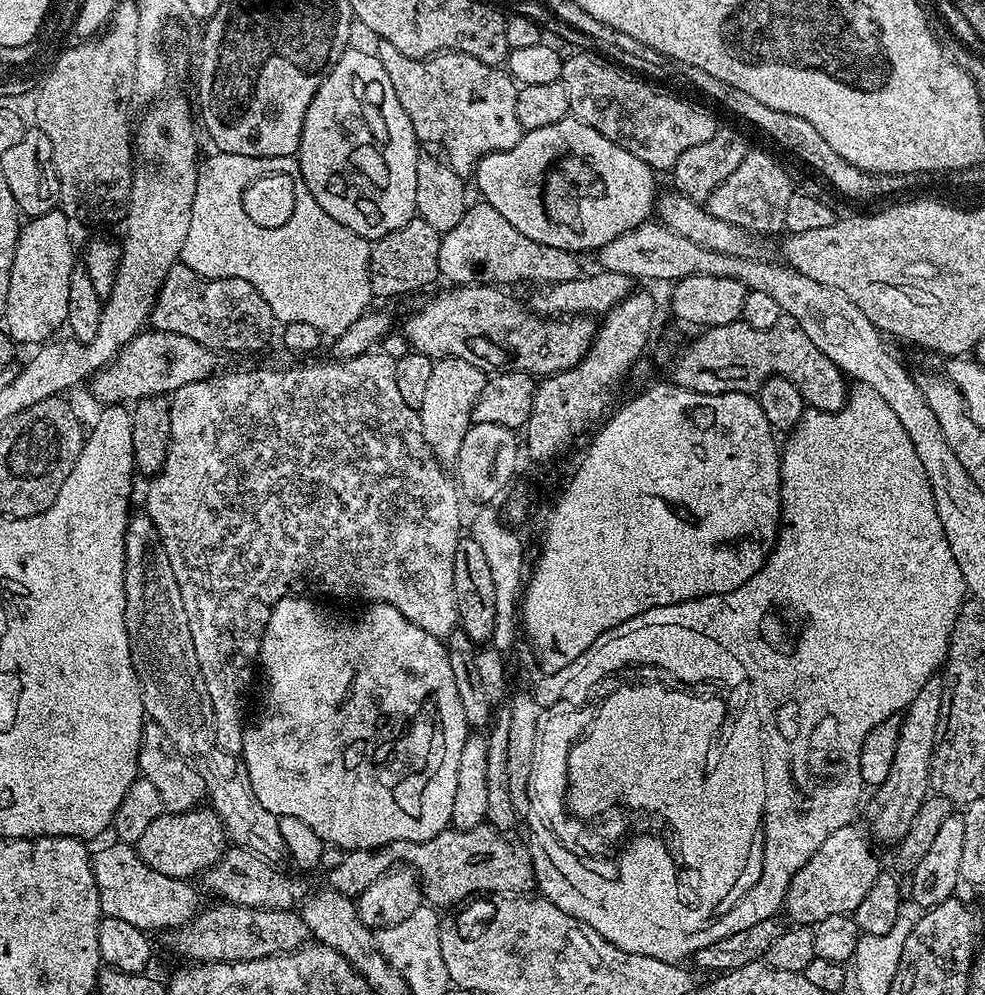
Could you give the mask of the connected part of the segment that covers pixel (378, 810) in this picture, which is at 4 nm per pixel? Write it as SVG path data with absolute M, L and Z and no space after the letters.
M289 594L272 605L272 613L260 638L258 664L264 667L264 705L256 721L244 729L243 771L250 778L252 793L275 816L293 816L313 828L320 839L345 850L381 848L395 840L429 840L451 825L454 810L454 790L458 790L458 758L466 735L466 724L461 717L457 687L445 641L439 636L414 626L394 606L372 602L361 616L353 620L336 620L323 612L312 600L300 594Z

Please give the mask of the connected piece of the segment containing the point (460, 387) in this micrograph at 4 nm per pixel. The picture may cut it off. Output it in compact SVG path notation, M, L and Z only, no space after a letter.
M453 356L439 357L430 373L426 395L422 398L420 414L420 429L425 435L433 456L444 466L455 465L458 450L462 450L462 438L466 438L472 427L472 411L482 394L482 386L486 379L485 369L474 366L462 358Z

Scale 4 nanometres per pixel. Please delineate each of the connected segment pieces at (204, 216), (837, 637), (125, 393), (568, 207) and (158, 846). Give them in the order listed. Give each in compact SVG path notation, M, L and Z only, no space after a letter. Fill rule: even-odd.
M213 151L208 161L199 165L196 173L196 193L194 206L190 214L190 234L186 234L186 242L180 251L180 260L190 270L208 280L218 278L242 278L250 282L266 298L273 317L277 321L310 322L325 337L341 336L364 312L369 311L368 304L374 299L370 262L372 250L369 241L357 232L351 232L342 226L310 194L306 182L296 180L296 201L294 214L290 214L290 222L277 228L263 228L246 214L244 209L244 191L253 179L265 171L265 161L259 156L243 156L229 152Z
M856 382L856 383L853 383L853 384L852 384L852 385L851 385L851 388L850 388L850 391L849 391L849 392L848 392L848 393L847 393L847 396L846 396L846 399L845 399L845 401L844 401L844 404L843 404L843 406L841 406L841 408L840 408L840 409L839 409L839 410L837 410L837 411L836 411L836 412L823 412L823 411L822 411L822 410L821 410L821 408L814 408L814 407L811 407L811 406L808 406L808 407L805 407L805 410L804 410L804 412L803 412L803 413L802 413L802 415L801 415L801 416L800 416L800 420L799 420L799 421L797 421L797 423L796 423L796 424L795 424L795 425L794 425L794 427L792 427L792 428L791 428L791 430L790 430L790 431L789 431L789 432L788 432L788 433L787 433L787 436L788 436L788 441L786 441L786 442L785 442L785 444L784 444L784 441L783 441L783 444L782 444L782 451L781 451L781 452L780 452L780 527L779 527L779 529L778 529L778 531L777 531L777 533L776 533L776 543L775 543L775 544L773 544L773 546L772 546L772 551L771 551L771 552L769 552L769 554L768 554L768 557L767 557L767 558L766 558L766 559L765 559L765 560L764 560L764 564L763 564L763 565L761 565L761 567L760 567L760 568L759 568L759 569L758 569L758 571L756 571L756 573L755 573L755 574L753 574L753 575L752 575L752 579L751 579L751 580L747 580L747 581L746 581L746 582L745 582L745 584L743 584L743 585L742 585L742 586L738 586L738 587L737 587L737 588L735 588L735 589L734 589L734 590L730 590L730 591L729 591L729 592L724 592L724 593L723 593L723 594L721 594L721 596L699 596L699 598L697 598L697 600L687 600L687 601L686 601L686 602L682 602L682 603L681 603L681 604L671 604L671 605L670 605L670 606L658 606L658 607L657 607L657 608L651 608L651 609L650 609L650 610L646 610L646 611L645 611L645 612L643 612L643 613L642 613L642 614L638 614L638 615L637 615L637 616L636 616L636 617L635 617L635 618L634 618L634 619L632 619L632 620L627 620L627 621L626 621L626 622L622 622L622 623L621 623L621 624L620 624L620 625L619 625L619 627L618 627L618 628L619 628L619 634L620 634L620 635L624 635L624 634L626 634L626 633L628 633L628 632L630 632L630 631L631 631L631 629L633 629L633 628L638 628L638 629L647 629L647 630L651 630L651 629L652 629L652 628L653 628L653 627L654 627L654 626L658 626L658 625L659 625L659 624L673 624L673 625L674 625L674 626L675 626L675 628L682 628L682 630L688 630L688 632L694 632L694 630L696 630L696 628L704 628L704 624L706 624L706 632L710 632L710 630L708 630L708 622L710 622L710 626L714 626L714 636L716 636L716 638L720 638L720 640L722 640L722 642L724 642L724 644L725 644L725 645L728 645L728 648L732 648L732 652L740 652L740 656L739 656L739 657L738 657L738 660L739 660L739 661L740 661L740 662L742 662L742 669L743 669L743 670L745 670L745 674L746 674L746 677L748 677L748 678L749 678L749 680L750 680L750 681L751 681L751 680L756 680L756 676L760 676L760 694L759 694L759 696L757 696L757 697L755 697L755 701L754 701L754 716L756 716L756 702L758 702L758 703L760 703L760 705L761 705L761 707L762 707L762 711L763 711L763 712L764 712L764 713L765 713L765 714L764 714L764 716L766 716L766 718L768 718L768 720L770 720L770 726L772 726L772 728L770 728L770 730L772 730L772 732L776 732L776 734L772 734L772 736L770 736L770 746L766 746L766 744L768 744L768 742L764 742L764 748L768 748L768 760L764 760L764 763L765 763L765 764L767 764L767 765L768 765L768 764L770 764L770 774L767 774L767 777L768 777L768 784L767 784L767 787L768 787L768 804L767 804L767 814L768 814L768 815L769 815L769 836L766 836L766 837L765 837L765 838L763 838L763 839L757 839L757 842L756 842L756 860L757 860L757 862L758 862L758 860L759 860L759 862L760 862L760 877L758 877L758 878L757 878L757 880L756 880L756 881L755 881L755 880L754 880L754 879L753 879L753 880L752 880L752 881L751 881L751 882L749 882L749 883L748 883L748 885L747 885L747 886L745 886L745 888L744 888L744 890L742 890L742 894L738 894L738 896L732 896L732 888L733 888L733 886L734 886L734 883L735 883L735 879L737 879L737 878L738 878L738 877L739 877L739 876L741 876L741 875L742 875L742 856L744 856L744 854L742 854L742 850L740 850L740 845L742 845L742 844L743 844L743 843L744 843L744 840L743 840L743 839L742 839L742 838L740 838L740 837L738 837L738 835L737 835L737 832L730 832L730 816L732 816L732 808L734 808L734 788L736 788L736 782L737 782L737 773L738 773L738 762L742 762L742 720L748 720L748 718L742 718L742 714L736 714L736 716L734 716L734 718L732 718L732 720L730 720L730 722L720 722L720 721L719 721L719 720L717 720L717 718L715 718L715 717L713 717L713 718L712 718L712 706L711 706L711 703L710 703L710 702L709 702L709 701L706 701L706 700L693 700L693 701L692 701L692 702L690 702L690 703L682 703L682 702L678 702L678 701L675 701L675 700L673 700L673 701L671 701L671 702L667 702L667 704L666 704L666 705L664 705L664 706L656 706L656 704L644 704L644 702L640 702L640 708L638 708L638 704L636 704L636 702L632 702L632 698L622 698L622 696L620 696L620 695L619 695L619 694L617 694L617 693L616 693L616 692L615 692L615 691L614 691L614 690L611 690L611 689L610 689L610 688L609 688L609 686L608 686L608 676L604 676L604 672L608 672L608 660L612 660L612 672L616 672L616 668L620 668L620 684L624 684L624 686L623 686L623 688L622 688L622 690L625 690L625 688L628 688L628 691L631 691L631 690L632 690L632 688L633 688L633 687L634 687L634 686L636 686L636 685L637 685L637 684L639 684L639 683L640 683L640 682L639 682L639 680L642 680L642 679L645 679L645 678L648 678L648 677L651 677L651 676L648 676L648 675L650 675L650 674L655 674L655 675L656 675L656 676L662 676L662 675L664 675L664 674L665 674L665 672L666 672L666 669L665 669L665 667L661 667L661 666L658 666L658 664L657 664L657 663L653 663L653 662L651 662L651 661L639 661L639 660L632 660L632 652L612 652L612 656L608 656L608 652L604 652L604 640L599 640L599 641L596 641L596 642L595 642L595 643L593 643L593 644L592 644L592 645L591 645L591 646L589 646L589 647L588 647L588 648L587 648L587 649L586 649L586 651L585 651L585 652L584 652L584 654L583 654L583 655L582 655L582 656L580 656L580 657L579 657L579 658L578 658L578 659L577 659L577 660L576 660L576 661L574 661L574 663L573 663L573 664L571 664L571 665L570 665L570 666L566 666L566 667L565 667L565 668L564 668L564 671L563 671L563 672L561 672L561 673L559 673L559 676L558 676L558 680L561 680L561 682L562 682L562 683L564 683L564 689L562 689L562 690L561 690L561 691L559 691L559 692L558 692L558 695L557 695L557 696L556 696L556 697L555 697L555 700L556 700L556 701L558 701L558 702L559 702L559 704L560 704L560 706L562 706L562 702L564 702L564 704L578 704L578 702L582 702L582 700L586 700L586 698L592 698L592 700L590 700L590 702L588 702L588 706L590 706L590 704L592 704L592 702L594 702L594 700L596 700L596 696L598 696L598 698L600 698L600 700L598 700L598 704L601 704L601 706L600 706L600 708L596 708L596 710L594 710L594 714L592 714L592 716L590 716L590 718L584 718L584 716L578 716L578 714L558 714L558 716L560 716L560 718L562 718L562 720L564 720L564 728L566 728L566 732L568 732L568 734L564 734L564 738L566 738L566 744L564 744L564 748L566 748L566 750L564 750L564 752L566 752L566 756L564 756L564 762L562 762L562 764L560 764L560 766L562 766L562 770L564 770L564 788L562 788L562 798L560 798L560 806L562 806L562 808L560 808L560 818L566 818L566 820L570 820L570 822L572 822L572 826L574 826L574 828L578 828L578 830L576 830L576 842L578 842L578 848L580 848L580 850L571 850L571 849L567 849L567 848L566 848L566 847L562 847L562 846L560 846L560 845L557 845L557 844L550 844L550 846L548 846L548 844L547 844L547 842L546 842L546 841L544 841L544 840L540 840L540 841L538 841L538 842L537 842L537 844L536 844L536 848L535 848L535 847L534 847L534 864L535 864L535 867L536 867L536 868L537 868L537 869L538 869L538 876L539 876L539 880L538 880L538 888L539 888L539 884L540 884L540 888L541 888L541 890L540 890L540 889L539 889L539 891L540 891L540 892L541 892L541 893L542 893L542 896L543 896L543 899L546 899L546 900L548 900L548 901L550 901L550 903L552 903L552 904L553 904L553 905L554 905L554 906L558 906L558 907L559 907L559 908L561 908L561 909L562 909L562 910L566 910L566 911L567 911L567 912L568 912L568 913L570 913L570 914L571 914L571 916L573 916L573 917L574 917L574 918L578 918L578 919L579 919L579 920L581 920L581 921L582 921L582 923L583 923L583 924L585 924L585 925L586 925L586 926L590 926L590 927L591 927L591 928L593 928L593 929L594 929L594 930L598 930L598 934L602 934L602 938L606 938L606 939L607 939L607 940L609 940L609 941L610 941L610 942L614 942L614 946L618 946L618 947L619 947L619 948L621 948L621 949L622 949L622 950L626 950L626 951L627 951L627 952L633 952L633 953L634 953L634 954L642 954L642 955L643 955L643 956L653 956L653 957L654 957L654 958L658 958L658 959L659 959L659 960L670 960L670 961L673 961L673 962L680 962L680 961L683 961L683 960L684 960L684 959L685 959L685 958L684 958L684 957L683 957L683 956L688 956L688 958L692 958L692 957L695 957L695 954L696 954L696 951L697 951L697 950L698 950L698 949L699 949L699 948L701 948L701 947L702 947L702 946L710 946L710 942L718 942L718 938L726 938L726 934L734 934L734 933L735 933L735 932L737 932L737 931L738 931L738 930L746 930L746 926L754 926L754 922L762 922L762 921L763 921L763 920L770 920L770 919L773 919L773 917L775 917L775 916L776 916L776 915L777 915L777 913L776 913L776 911L777 911L777 912L778 912L778 913L779 913L779 912L780 912L780 911L781 911L781 908L782 908L782 905L783 905L783 903L784 903L784 895L785 895L785 894L786 894L786 890L787 890L787 889L788 889L788 886L789 886L789 884L790 884L790 882L791 882L791 881L792 881L792 879L793 879L793 878L794 878L794 874L795 874L795 873L796 873L796 872L797 872L797 870L799 870L799 869L800 869L800 868L801 868L801 867L802 867L802 866L806 866L806 862L810 862L810 858L814 858L814 854L815 854L815 853L816 853L816 851L818 851L818 850L819 850L819 848L820 848L820 847L821 847L821 846L822 846L822 842L826 842L826 838L830 838L830 834L834 834L834 830L838 830L838 829L839 829L839 828L845 828L845 826L847 826L847 825L848 825L848 824L850 824L850 823L853 823L853 821L855 821L855 820L856 820L856 819L857 819L857 818L856 818L856 817L855 817L855 816L856 816L856 807L858 807L858 806L859 806L859 804L860 804L860 807L861 807L861 804L862 804L862 797L863 797L863 796L864 796L864 795L865 795L865 792L866 792L866 785L864 785L864 783L863 783L863 782L862 782L862 774L861 774L861 773L860 773L860 771L859 771L859 770L858 770L858 754L859 754L859 753L860 753L860 751L861 751L861 750L862 750L862 742L866 742L866 734L870 734L870 730L874 730L874 726L878 726L878 722L882 722L882 721L883 721L883 720L885 720L885 719L886 719L886 718L890 718L890 717L891 717L891 716L894 716L894 715L897 715L897 714L900 714L900 713L903 713L903 711L904 711L904 709L905 709L905 708L907 708L907 707L908 707L908 704L909 704L909 703L910 703L910 701L911 701L911 700L913 700L913 698L914 698L914 697L915 697L915 696L916 696L916 695L917 695L917 694L918 694L918 690L922 690L922 686L923 686L923 685L924 685L924 683L926 683L926 681L927 681L927 680L930 680L930 679L933 679L933 676L934 676L934 675L935 675L935 674L936 674L936 673L937 673L937 670L938 670L938 669L939 669L939 668L940 668L940 667L941 667L941 664L942 664L942 661L943 661L943 660L944 660L944 659L945 659L945 657L947 657L947 655L948 655L948 639L949 639L949 638L950 638L950 634L951 634L951 633L952 633L952 627L953 627L953 626L954 626L954 618L955 618L955 617L956 617L956 616L957 616L957 615L958 615L958 613L960 613L960 606L961 606L961 604L963 604L963 603L965 603L965 600L966 600L966 589L965 589L965 587L964 587L964 579L963 579L963 578L962 578L962 570L958 570L958 562L954 562L954 554L953 554L953 553L952 553L952 551L951 551L951 550L950 550L950 546L949 546L949 545L948 545L948 543L947 543L947 542L946 542L946 534L945 534L945 533L944 533L944 527L943 527L943 526L942 526L942 518L938 518L938 510L937 510L937 509L936 509L936 503L935 503L935 502L934 502L934 494L933 494L933 493L932 493L932 487L931 487L931 486L930 486L930 482L929 482L929 481L928 481L928 479L927 479L927 478L926 478L926 470L925 470L925 469L924 469L924 467L923 467L923 466L922 466L922 462L918 462L918 450L914 450L914 442L910 442L910 434L906 434L906 430L902 430L902 422L898 422L898 414L894 414L894 410L890 410L890 402L886 402L886 398L882 398L882 394L878 394L878 390L872 390L872 389L871 389L871 388L870 388L870 386L866 386L866 385L865 385L865 384L861 384L861 383L859 383L859 382ZM731 896L732 896L732 897L733 897L733 898L734 898L734 899L736 899L736 902L734 902L734 904L736 904L736 908L727 908L727 903L729 903L729 902L730 902L730 897L731 897Z
M141 331L129 344L124 345L111 363L105 364L91 377L92 392L101 405L135 402L144 396L163 396L177 392L190 382L204 380L213 375L216 368L217 353L204 348L194 338L186 338L173 332Z
M569 118L554 122L554 126L524 132L510 150L483 156L475 170L474 181L486 203L494 206L494 210L498 210L498 214L514 226L514 230L526 234L526 238L551 248L585 254L591 248L593 251L606 246L606 242L626 234L631 228L637 228L653 215L658 187L652 176L655 176L653 169L627 152L622 145L606 138L597 128Z
M201 806L190 812L165 812L163 816L154 818L149 828L142 833L142 838L134 845L136 852L150 866L150 870L158 870L158 874L166 874L174 880L182 880L192 877L191 875L203 873L204 869L220 855L222 845L220 839L225 839L226 833L221 825L219 816L212 811L211 807Z

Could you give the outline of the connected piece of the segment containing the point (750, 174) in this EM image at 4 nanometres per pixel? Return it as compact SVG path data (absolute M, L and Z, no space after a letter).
M749 150L738 166L719 184L706 201L706 207L714 218L730 222L736 228L750 234L756 232L785 231L786 202L790 202L794 185L788 172L768 152Z

